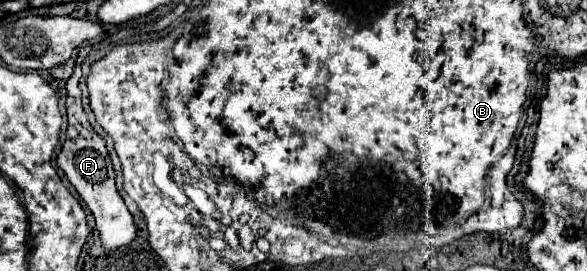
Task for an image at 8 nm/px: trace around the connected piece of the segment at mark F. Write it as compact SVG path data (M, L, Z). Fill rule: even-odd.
M75 65L73 75L67 81L67 139L61 147L61 153L57 155L57 165L59 169L67 175L79 197L85 201L87 209L95 215L97 229L103 241L105 249L115 249L123 247L129 241L133 241L137 227L133 225L133 217L127 211L121 195L115 189L115 171L105 147L105 139L95 133L91 127L83 105L81 105L81 89L79 89L79 79L81 79L81 65Z

